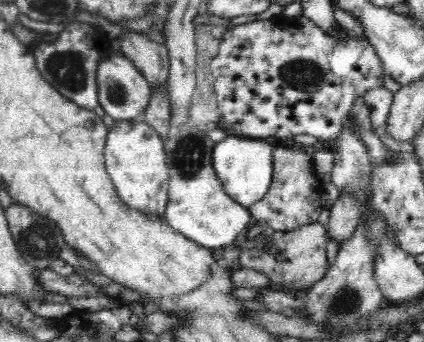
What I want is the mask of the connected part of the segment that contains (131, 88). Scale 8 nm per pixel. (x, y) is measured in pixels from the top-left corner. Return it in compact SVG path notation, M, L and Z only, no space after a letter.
M110 52L108 58L104 58L98 64L96 83L98 83L99 105L104 109L106 119L111 122L122 119L140 119L152 94L150 83L123 53Z

